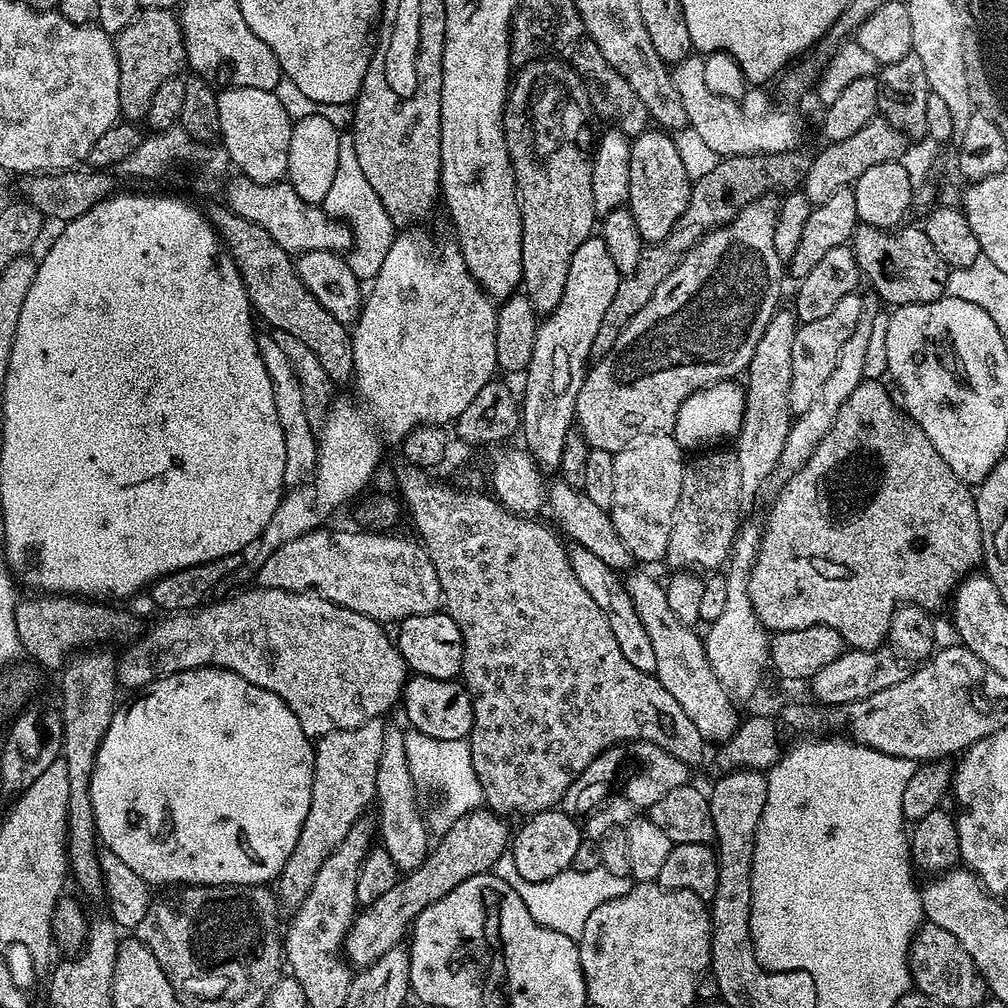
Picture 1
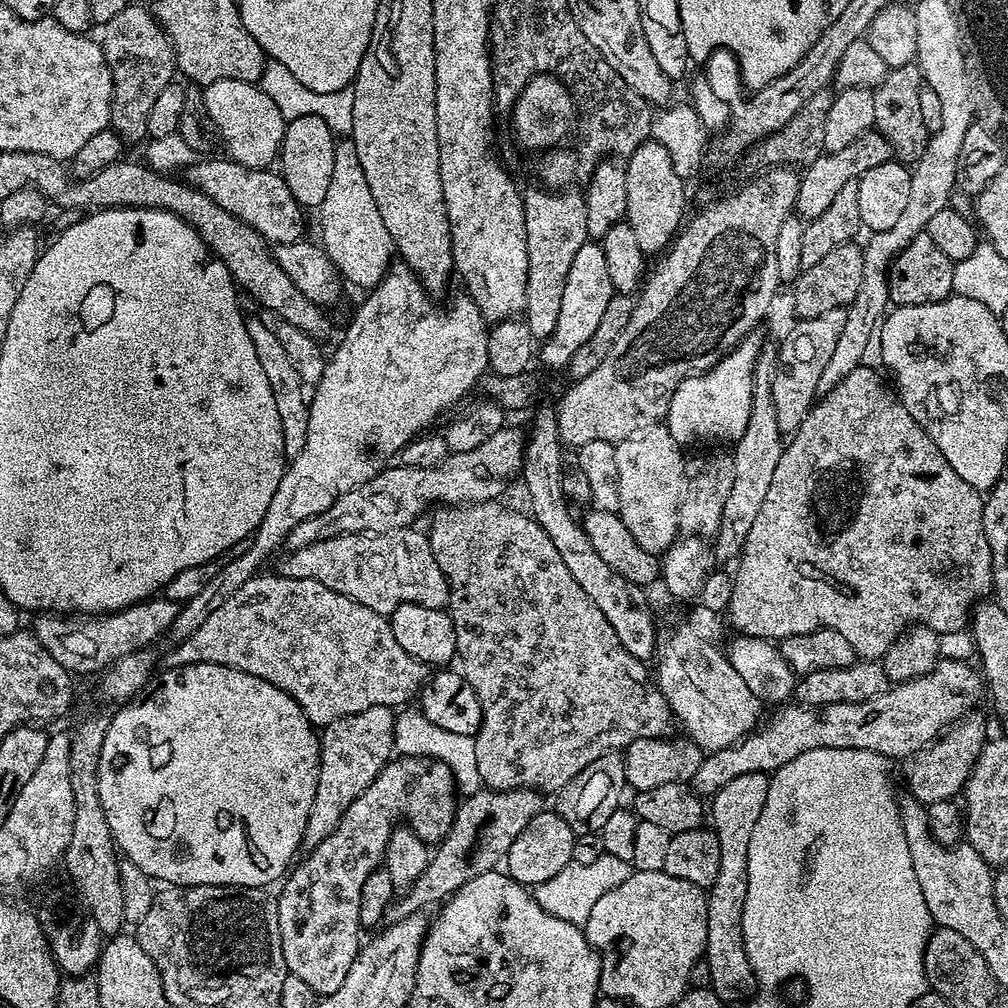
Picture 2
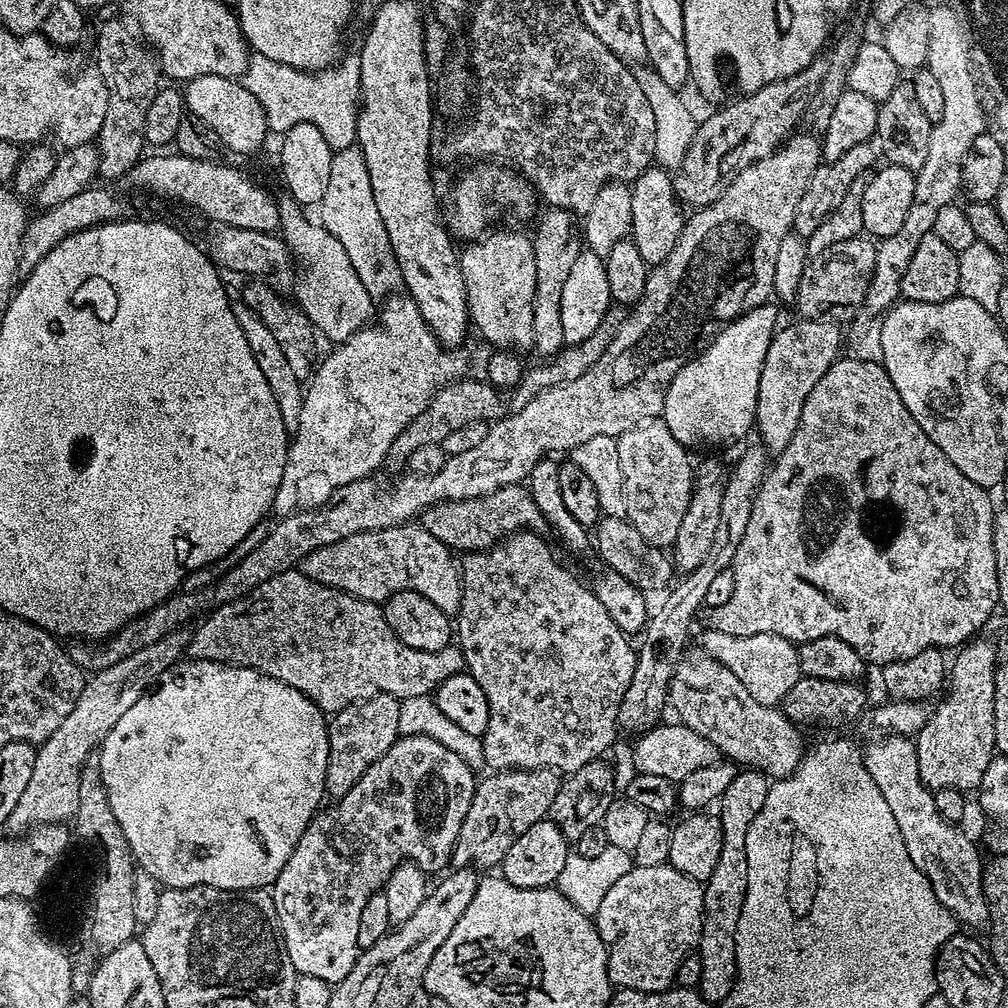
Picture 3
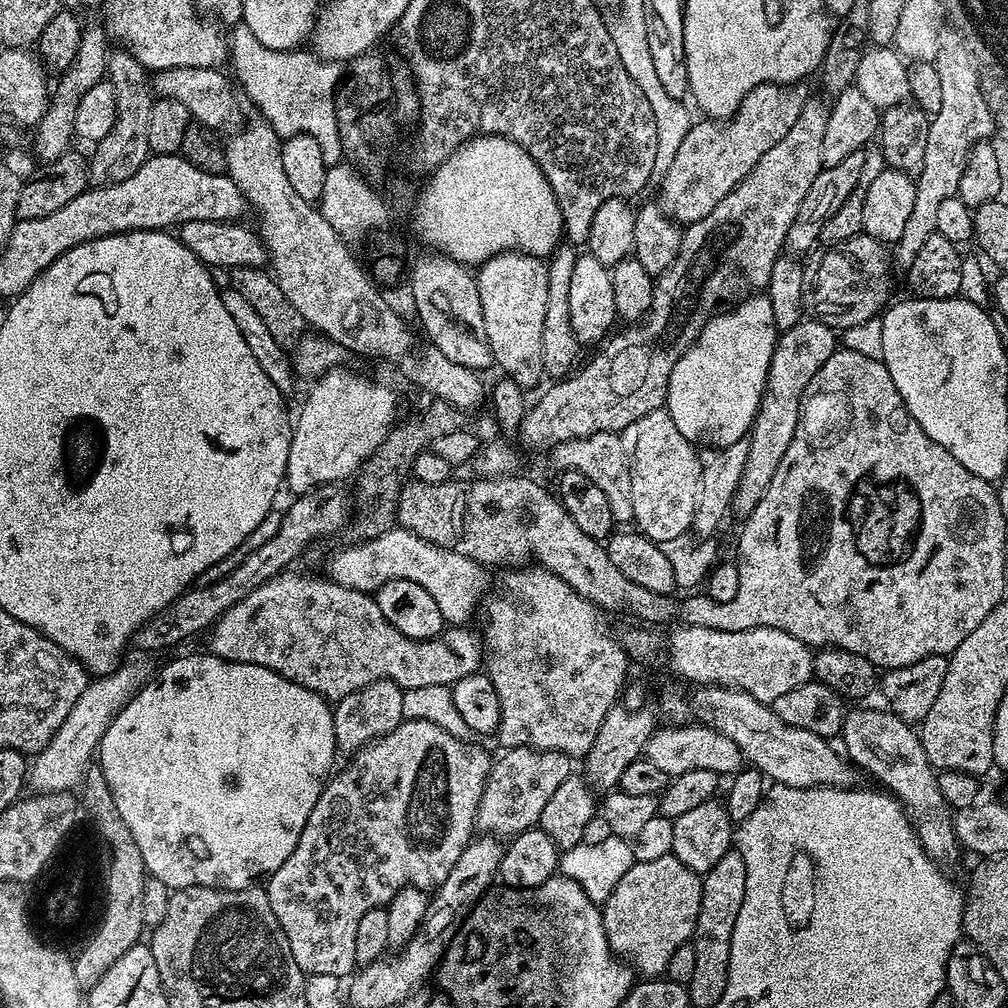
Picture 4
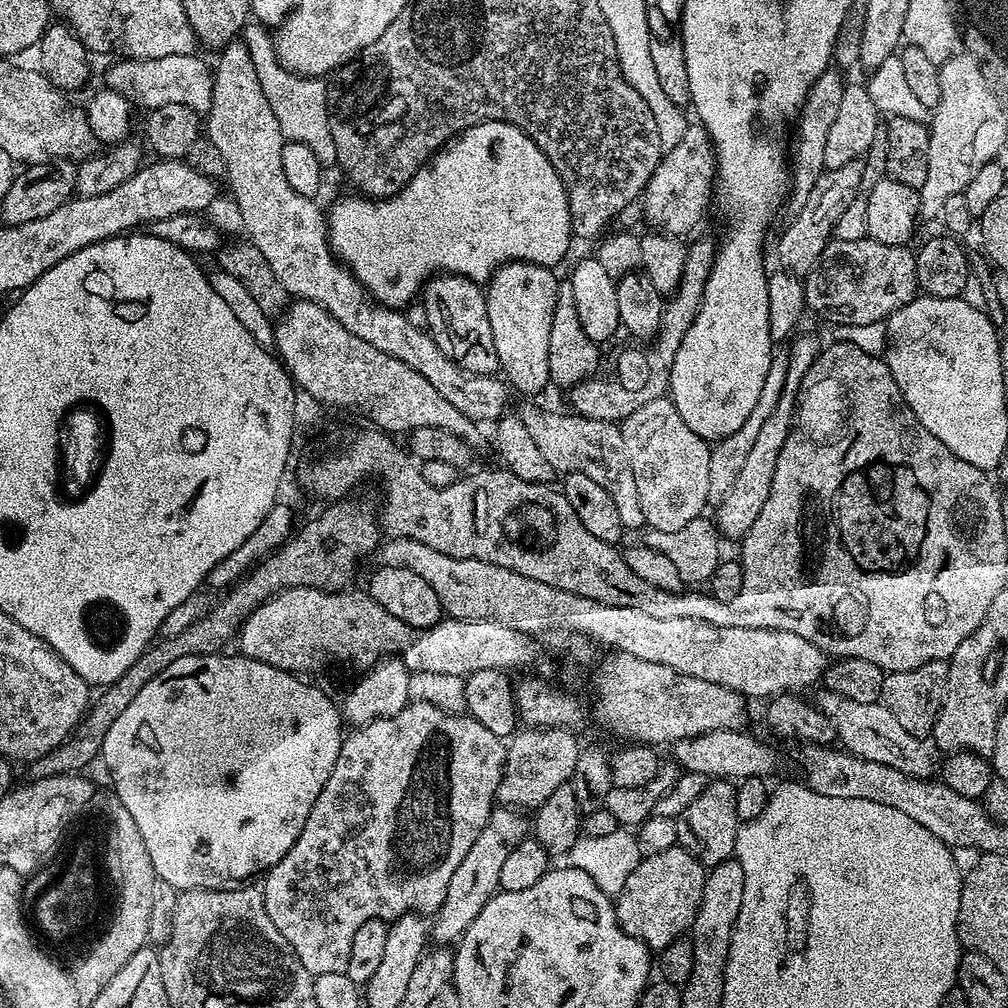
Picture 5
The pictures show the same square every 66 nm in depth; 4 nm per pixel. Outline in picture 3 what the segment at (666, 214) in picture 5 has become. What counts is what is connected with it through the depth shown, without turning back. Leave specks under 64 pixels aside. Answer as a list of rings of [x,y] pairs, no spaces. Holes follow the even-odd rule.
[[[817,58],[814,62],[810,62],[810,66],[806,66],[806,70],[798,70],[798,74],[790,74],[781,80],[764,84],[758,91],[741,95],[739,97],[741,100],[710,113],[705,120],[703,117],[696,125],[696,133],[690,142],[690,150],[686,150],[686,158],[682,158],[679,168],[674,172],[672,185],[676,191],[676,199],[681,205],[692,204],[693,209],[698,209],[713,204],[724,193],[726,186],[730,186],[730,182],[734,182],[734,178],[738,178],[742,170],[746,170],[746,166],[766,158],[793,135],[803,121],[807,103],[817,93],[818,86],[825,77],[826,68],[826,59]]]

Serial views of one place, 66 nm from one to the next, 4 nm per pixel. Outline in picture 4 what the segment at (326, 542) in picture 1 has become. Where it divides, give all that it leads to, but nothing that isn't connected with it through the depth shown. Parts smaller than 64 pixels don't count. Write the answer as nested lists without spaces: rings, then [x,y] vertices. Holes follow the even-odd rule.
[[[394,526],[378,538],[349,543],[349,548],[336,552],[328,564],[327,575],[336,584],[350,590],[375,594],[390,580],[418,582],[433,596],[438,610],[442,610],[445,625],[464,626],[472,615],[477,615],[478,605],[485,599],[489,569],[470,557],[454,554],[442,546],[434,546],[426,538],[418,538],[409,528]]]

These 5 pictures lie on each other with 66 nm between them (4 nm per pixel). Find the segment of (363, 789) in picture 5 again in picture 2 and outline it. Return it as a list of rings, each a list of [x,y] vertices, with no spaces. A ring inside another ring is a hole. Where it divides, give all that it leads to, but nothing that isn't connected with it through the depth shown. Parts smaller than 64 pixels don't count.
[[[401,755],[389,760],[374,782],[370,782],[370,786],[366,786],[366,790],[362,790],[354,802],[350,802],[346,814],[342,814],[332,833],[313,846],[307,853],[308,857],[304,861],[301,859],[279,885],[280,897],[275,897],[274,907],[278,918],[278,934],[282,938],[282,958],[286,958],[289,973],[302,978],[302,982],[306,982],[306,986],[310,986],[317,997],[334,994],[334,990],[342,986],[362,947],[362,929],[358,918],[362,886],[366,886],[366,878],[370,878],[370,874],[383,865],[390,834],[399,825],[396,823],[405,820],[408,823],[405,825],[416,832],[426,845],[436,846],[450,830],[457,807],[458,789],[450,766],[425,756]]]

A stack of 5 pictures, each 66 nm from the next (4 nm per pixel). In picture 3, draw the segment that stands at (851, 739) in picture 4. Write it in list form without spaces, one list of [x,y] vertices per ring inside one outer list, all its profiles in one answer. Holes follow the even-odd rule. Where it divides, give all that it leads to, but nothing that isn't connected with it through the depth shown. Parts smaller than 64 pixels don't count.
[[[885,735],[883,739],[876,738],[876,741],[862,752],[866,770],[870,770],[870,778],[882,790],[882,798],[886,798],[886,806],[890,806],[890,814],[894,814],[894,822],[898,822],[898,834],[902,834],[902,842],[906,842],[906,854],[910,854],[910,860],[914,866],[930,882],[938,902],[961,925],[969,924],[972,928],[985,927],[988,924],[988,903],[984,897],[984,865],[985,861],[980,860],[980,852],[976,844],[955,824],[949,823],[938,814],[938,806],[934,806],[934,792],[923,784],[919,777],[918,754],[916,745],[907,736]]]

